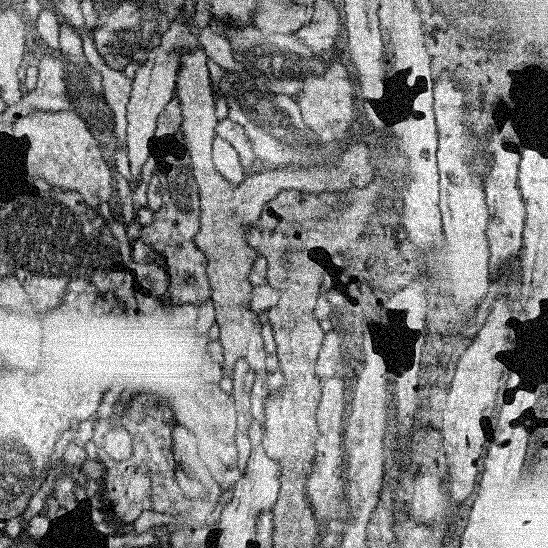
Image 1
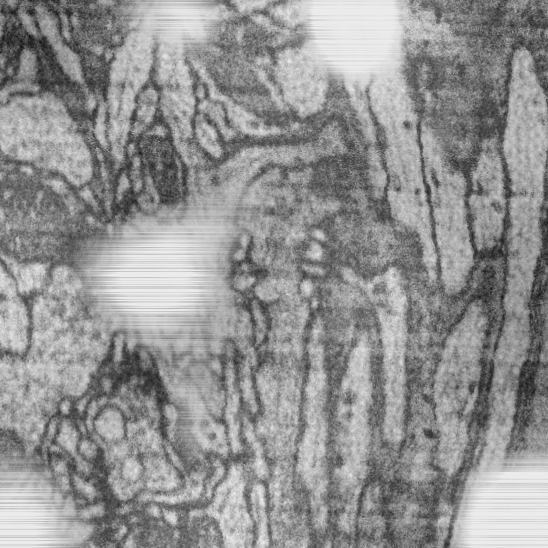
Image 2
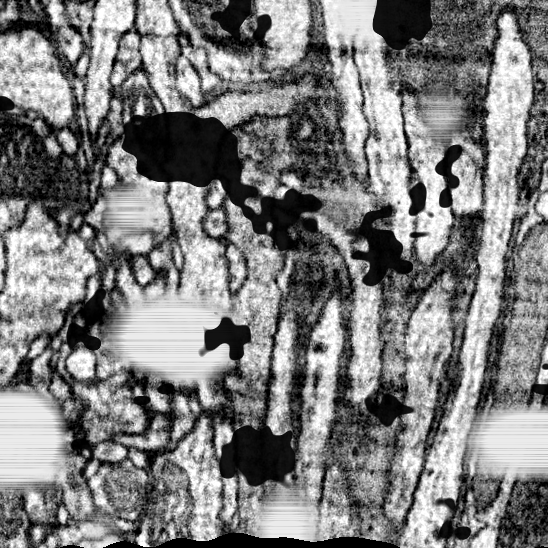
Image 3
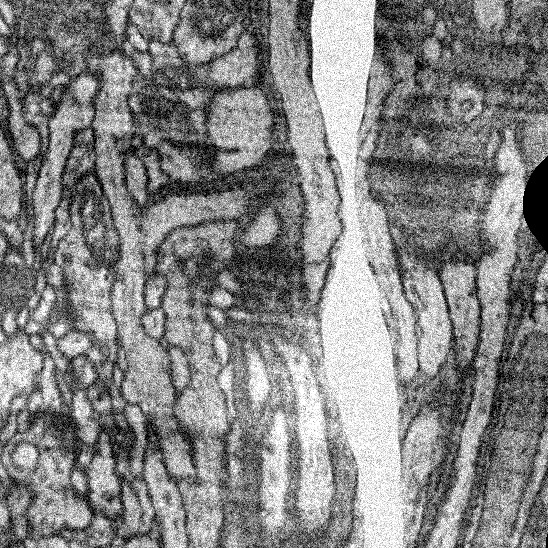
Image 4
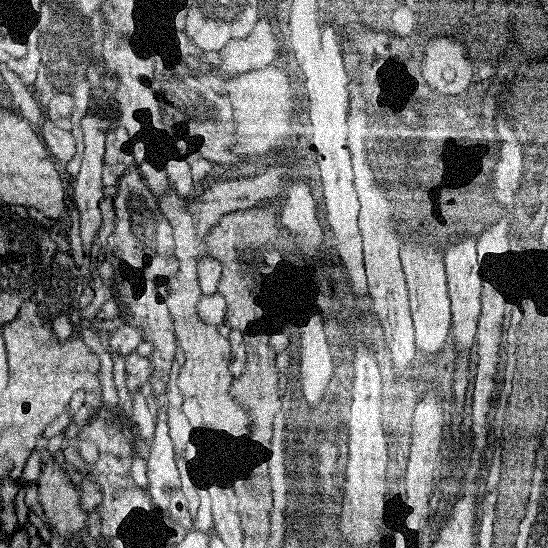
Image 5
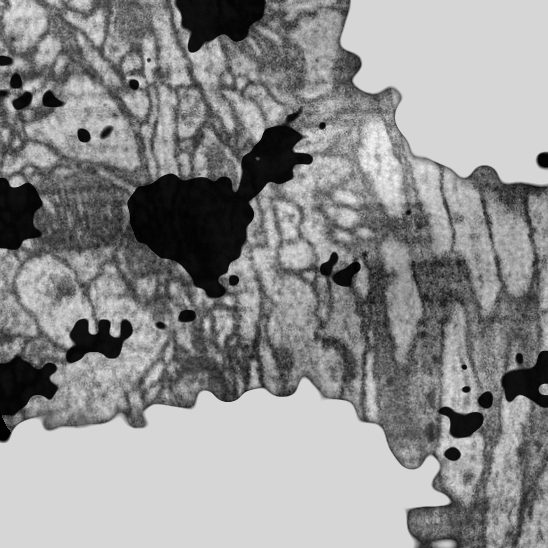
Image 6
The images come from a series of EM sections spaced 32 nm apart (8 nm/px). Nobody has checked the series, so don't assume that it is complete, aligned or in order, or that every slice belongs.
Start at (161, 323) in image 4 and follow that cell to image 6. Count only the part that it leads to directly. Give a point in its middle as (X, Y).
(298, 256)

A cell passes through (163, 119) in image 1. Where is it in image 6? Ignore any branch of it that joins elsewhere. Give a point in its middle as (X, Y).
(193, 111)

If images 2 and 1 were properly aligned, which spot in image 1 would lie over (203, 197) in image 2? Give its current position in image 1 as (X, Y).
(220, 220)

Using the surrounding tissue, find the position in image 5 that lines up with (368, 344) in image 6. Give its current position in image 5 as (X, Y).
(278, 404)

